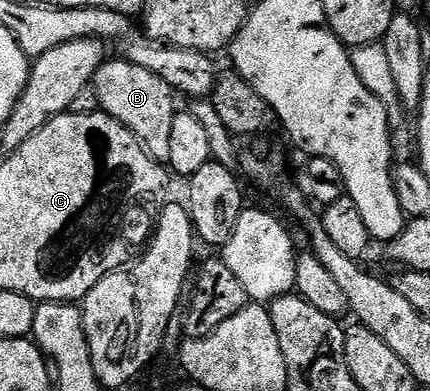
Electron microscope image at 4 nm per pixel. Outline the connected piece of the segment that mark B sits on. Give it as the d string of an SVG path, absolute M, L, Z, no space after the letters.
M108 58L94 74L90 86L96 91L99 111L126 126L126 130L130 130L130 134L140 140L140 145L152 159L167 161L170 154L170 129L178 111L177 97L169 84L162 82L158 74L150 74L150 70L142 70L142 66L131 64L129 60Z

